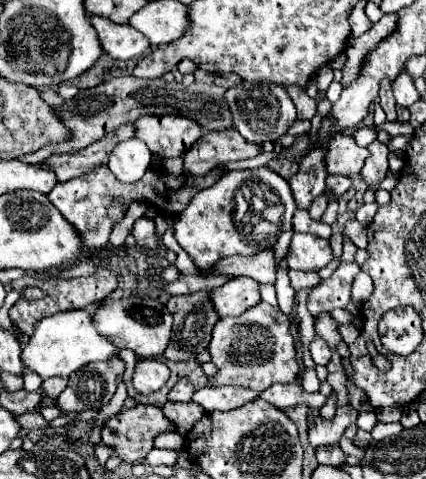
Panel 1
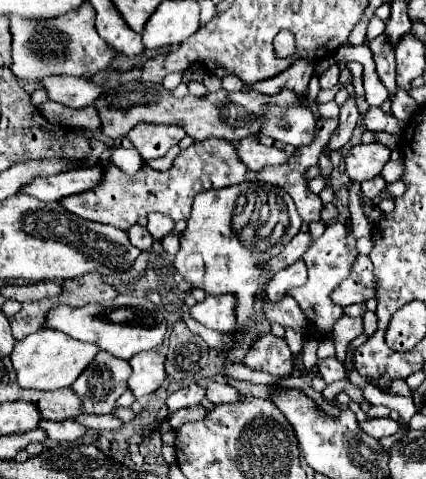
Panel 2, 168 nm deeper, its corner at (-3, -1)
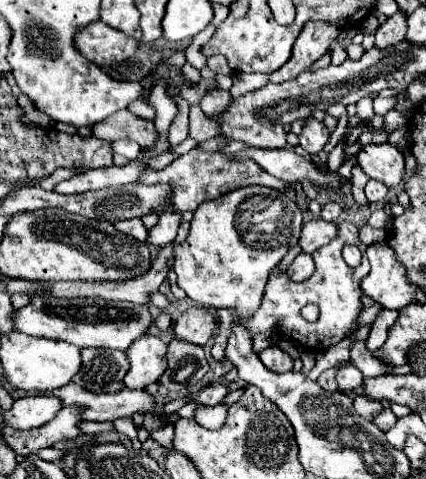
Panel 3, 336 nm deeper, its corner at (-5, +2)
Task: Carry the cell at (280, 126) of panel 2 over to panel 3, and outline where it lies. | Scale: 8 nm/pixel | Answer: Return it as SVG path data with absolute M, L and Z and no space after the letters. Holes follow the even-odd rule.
M309 116L299 134L299 146L309 154L319 154L327 142L329 142L329 130L325 128L325 124Z

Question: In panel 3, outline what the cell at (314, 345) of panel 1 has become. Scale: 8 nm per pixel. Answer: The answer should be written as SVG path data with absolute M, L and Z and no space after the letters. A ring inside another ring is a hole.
M347 366L347 368L339 368L335 380L339 384L339 390L351 390L351 388L359 388L361 386L363 374L355 366Z

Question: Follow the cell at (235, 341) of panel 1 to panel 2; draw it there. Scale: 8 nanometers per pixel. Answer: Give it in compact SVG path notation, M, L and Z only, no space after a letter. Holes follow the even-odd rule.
M273 333L261 337L245 355L243 363L255 371L267 371L275 377L285 377L293 373L291 351L283 339L277 339Z

